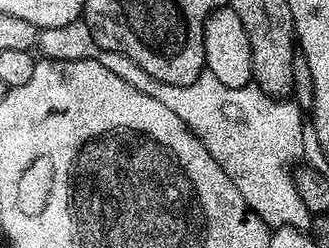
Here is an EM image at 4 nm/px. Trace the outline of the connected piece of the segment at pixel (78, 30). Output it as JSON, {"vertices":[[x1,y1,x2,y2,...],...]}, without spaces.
{"vertices":[[84,18,71,21,71,25,40,28,36,50,44,58,55,61,94,59,103,65,103,69,111,69,115,77,123,77,127,85,135,85,139,93,155,97,155,101,167,105,167,109,171,109,171,113,175,113,179,121,199,137,207,153,219,161,219,169,231,177,231,185,243,193,243,201,247,201,251,210,269,228,291,226,303,232,310,230,311,216,299,195,295,174,302,162,300,159,305,155,307,127,301,124,301,111,292,103,292,98,274,97,256,85,223,85,223,81,215,78,215,73,207,70,191,81,191,85,167,85,151,77,147,69,139,69,131,57,99,46]]}

